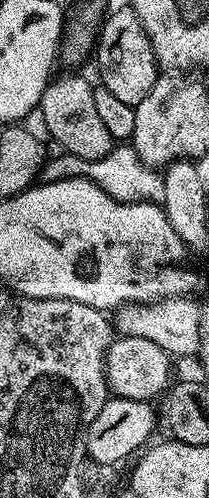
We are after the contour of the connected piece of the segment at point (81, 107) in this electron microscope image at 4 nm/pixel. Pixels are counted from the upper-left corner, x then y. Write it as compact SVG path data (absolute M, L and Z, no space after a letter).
M56 76L43 92L38 112L43 113L43 125L47 128L46 136L60 142L65 153L96 161L111 153L113 142L109 131L97 115L97 107L91 98L92 88L92 82L87 82L83 77Z

